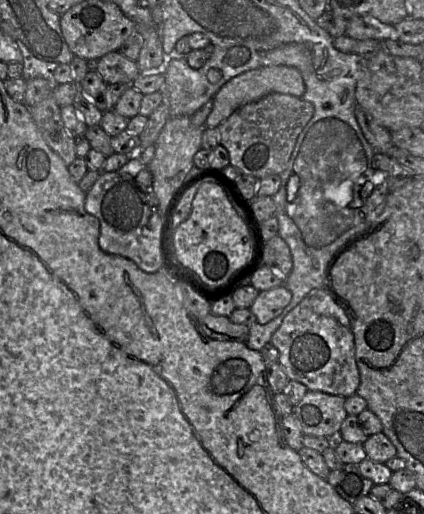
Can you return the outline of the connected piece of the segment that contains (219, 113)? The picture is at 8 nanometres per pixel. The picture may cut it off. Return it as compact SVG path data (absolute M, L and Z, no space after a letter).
M278 65L266 66L241 73L227 81L212 98L213 107L205 123L206 128L218 128L234 111L255 102L271 93L281 93L301 97L305 84L300 71L294 67Z

